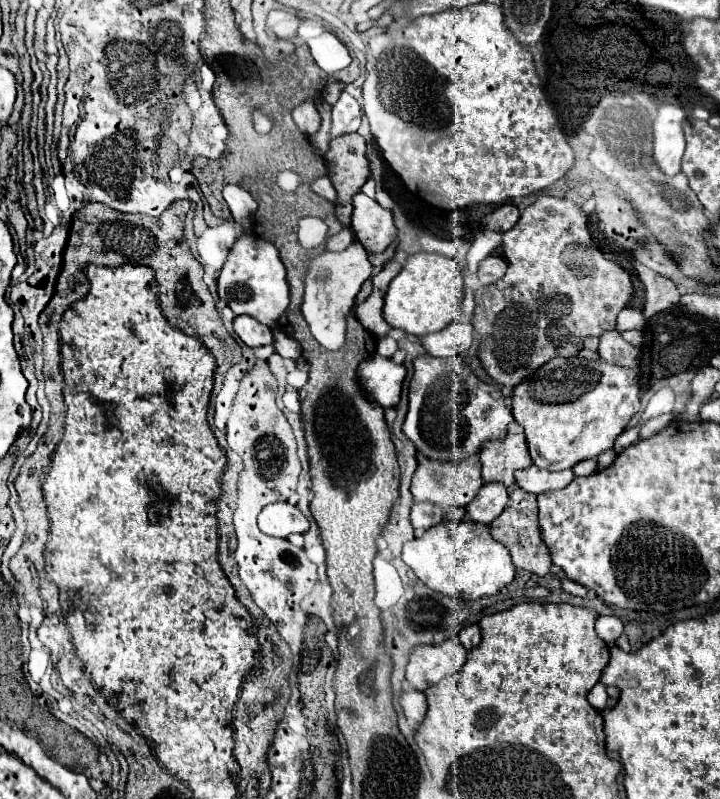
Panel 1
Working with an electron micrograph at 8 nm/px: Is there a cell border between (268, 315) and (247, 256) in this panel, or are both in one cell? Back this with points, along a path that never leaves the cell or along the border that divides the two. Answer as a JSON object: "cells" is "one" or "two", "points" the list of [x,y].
{"cells":"one","points":[[270,276],[254,266]]}

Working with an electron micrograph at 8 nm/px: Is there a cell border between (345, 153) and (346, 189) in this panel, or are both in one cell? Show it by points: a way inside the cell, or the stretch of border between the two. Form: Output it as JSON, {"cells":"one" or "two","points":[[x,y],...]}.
{"cells":"one","points":[[357,172]]}

